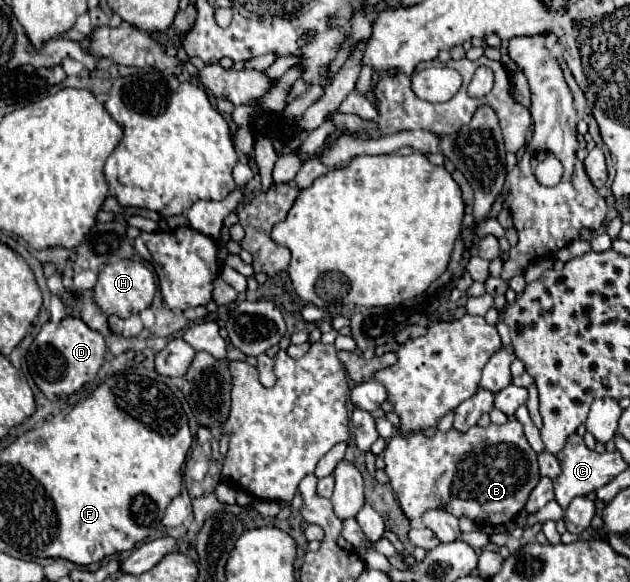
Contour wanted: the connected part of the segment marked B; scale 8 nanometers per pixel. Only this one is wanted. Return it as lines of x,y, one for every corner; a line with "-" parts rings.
509,420
507,424
489,424
489,426
475,426
467,432
455,432
455,428
441,432
435,430
433,436
425,436
425,430
401,434
397,432
383,452
385,456
385,474
391,480
391,488
397,494
399,506
407,520
417,520
423,516
423,512
429,512
431,508
443,508
451,512
455,518
467,516
479,526
491,526
499,528
503,524
509,524
519,516
519,512
525,508
527,498
531,490
539,482
539,466
537,466
537,454
533,448
529,448
529,442
523,432
523,424
517,420

